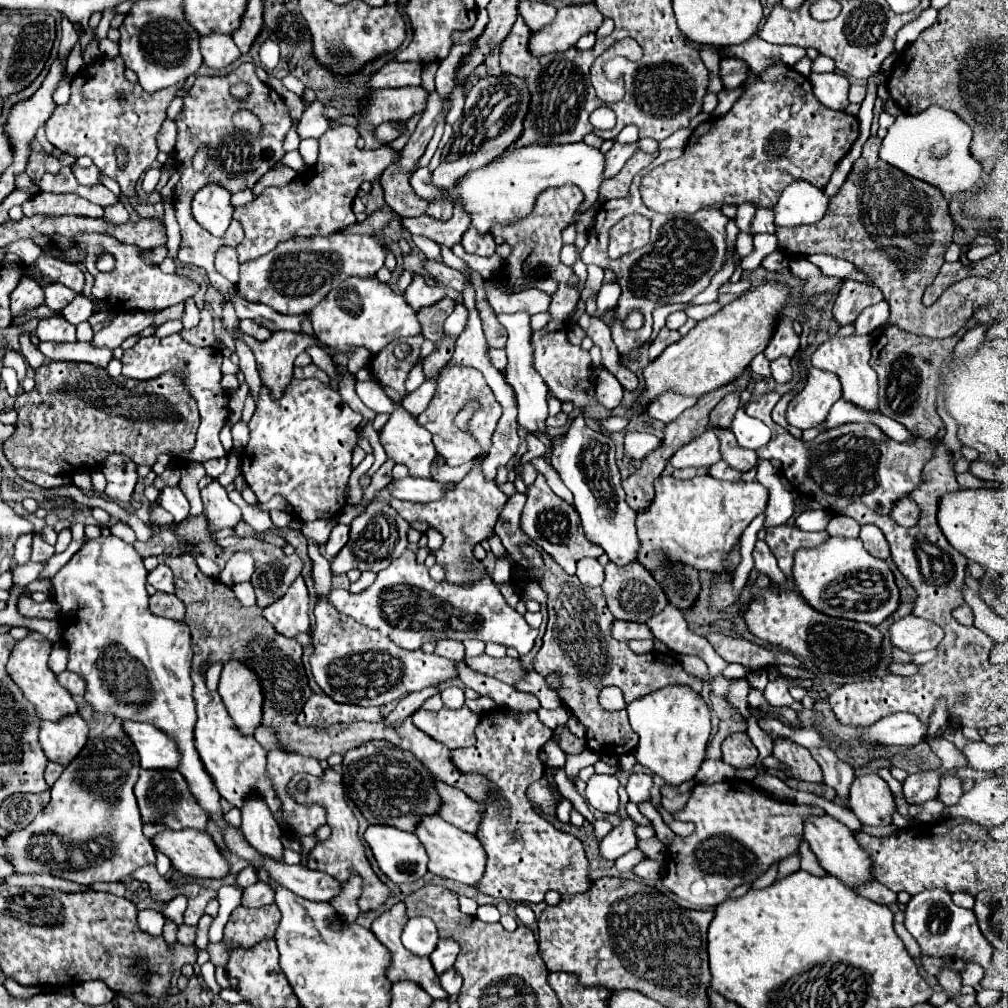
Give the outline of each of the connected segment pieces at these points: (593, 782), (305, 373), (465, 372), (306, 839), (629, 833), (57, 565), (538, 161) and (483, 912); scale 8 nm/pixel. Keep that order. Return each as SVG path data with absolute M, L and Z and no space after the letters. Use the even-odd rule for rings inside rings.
M594 774L586 786L586 798L596 810L614 814L620 806L618 788L620 780L614 774Z
M310 364L310 366L304 366L304 368L296 368L296 378L316 378L320 382L324 382L326 386L330 384L330 378L326 376L326 372L322 372L318 366Z
M452 366L452 368L446 368L444 378L440 380L440 384L436 388L436 394L434 394L430 406L418 416L418 424L424 426L432 434L434 448L438 454L442 454L446 458L446 464L460 466L460 464L474 460L480 452L488 452L490 438L492 438L492 432L496 428L500 414L502 414L502 408L496 402L492 390L488 388L482 372L476 368L468 368L468 366ZM474 398L480 400L480 410L470 420L470 432L464 432L464 430L456 428L454 416L460 412L460 408L468 400L474 400Z
M314 834L303 836L300 838L301 844L302 844L302 851L301 851L301 864L303 866L306 866L308 861L308 854L311 852L311 850L314 848L314 846L317 844L317 840L314 836Z
M624 818L620 826L616 826L602 842L600 842L600 856L604 860L616 860L622 854L636 848L636 836L634 836L636 824L630 818Z
M72 540L72 542L70 542L70 546L68 546L62 554L54 554L54 556L48 560L48 566L46 566L46 570L42 572L42 576L40 576L40 578L50 578L50 576L54 576L54 574L56 574L56 570L60 570L60 568L64 566L64 562L68 562L68 560L76 554L76 550L78 550L82 544L84 544L84 540L80 540L80 542Z
M583 141L568 144L545 145L531 144L524 148L519 148L506 156L504 160L496 164L482 166L470 176L460 178L450 194L436 190L430 184L430 172L426 168L414 172L410 176L410 184L414 192L432 202L436 198L450 198L454 200L456 196L462 198L466 210L472 214L472 224L478 228L478 232L490 232L494 222L516 222L526 216L528 210L532 210L536 196L540 190L546 190L550 186L564 186L564 184L574 184L584 192L584 202L580 204L580 210L588 210L596 198L598 198L598 188L604 180L604 152L598 148L587 146Z
M493 905L479 906L476 912L476 918L486 923L499 922L499 910Z

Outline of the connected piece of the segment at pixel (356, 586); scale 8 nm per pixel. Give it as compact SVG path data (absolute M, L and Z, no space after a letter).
M362 572L362 576L360 576L356 582L352 582L350 590L352 590L352 592L360 592L360 590L368 588L368 586L374 582L374 578L376 578L374 572Z

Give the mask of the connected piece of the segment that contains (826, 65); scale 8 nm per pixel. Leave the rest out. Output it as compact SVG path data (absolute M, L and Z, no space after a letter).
M820 54L812 64L812 72L832 72L832 70L836 70L834 62L824 54Z

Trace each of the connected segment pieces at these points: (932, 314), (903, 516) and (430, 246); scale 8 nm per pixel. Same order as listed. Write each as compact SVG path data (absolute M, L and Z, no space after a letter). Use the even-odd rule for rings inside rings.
M872 136L864 144L862 156L856 160L838 194L830 198L828 212L820 222L794 228L776 226L778 252L788 260L810 254L830 254L848 260L864 272L890 302L890 324L898 324L906 332L930 338L954 336L978 306L998 298L1000 286L988 278L974 276L972 292L968 292L968 306L964 306L962 312L938 312L936 308L922 306L920 296L914 296L912 290L914 270L942 268L944 252L952 244L954 224L942 192L880 160L880 146L882 140L878 136Z
M900 498L892 504L892 510L890 510L890 518L896 520L900 526L912 526L916 524L918 520L918 508L916 508L916 502L910 500L910 498Z
M412 236L412 242L420 248L420 252L424 252L426 258L434 258L434 260L442 260L440 258L440 252L438 252L438 246L434 242L428 242L424 240L422 236Z

